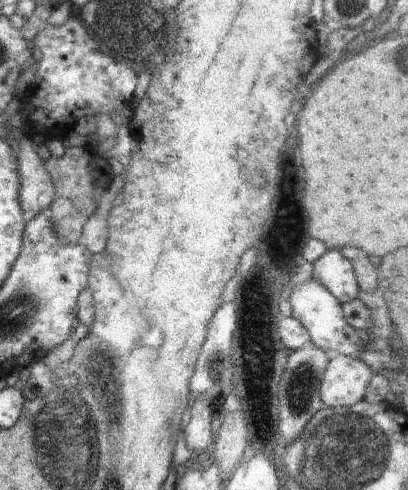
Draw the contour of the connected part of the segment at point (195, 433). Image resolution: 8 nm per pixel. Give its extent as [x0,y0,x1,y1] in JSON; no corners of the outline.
[183,396,218,452]

